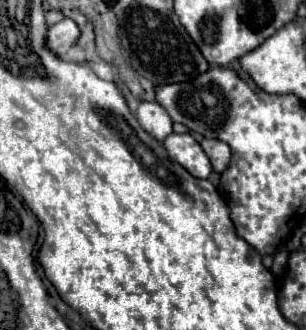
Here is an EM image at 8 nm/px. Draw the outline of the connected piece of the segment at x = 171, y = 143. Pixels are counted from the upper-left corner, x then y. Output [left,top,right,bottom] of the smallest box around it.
[163,132,211,178]

